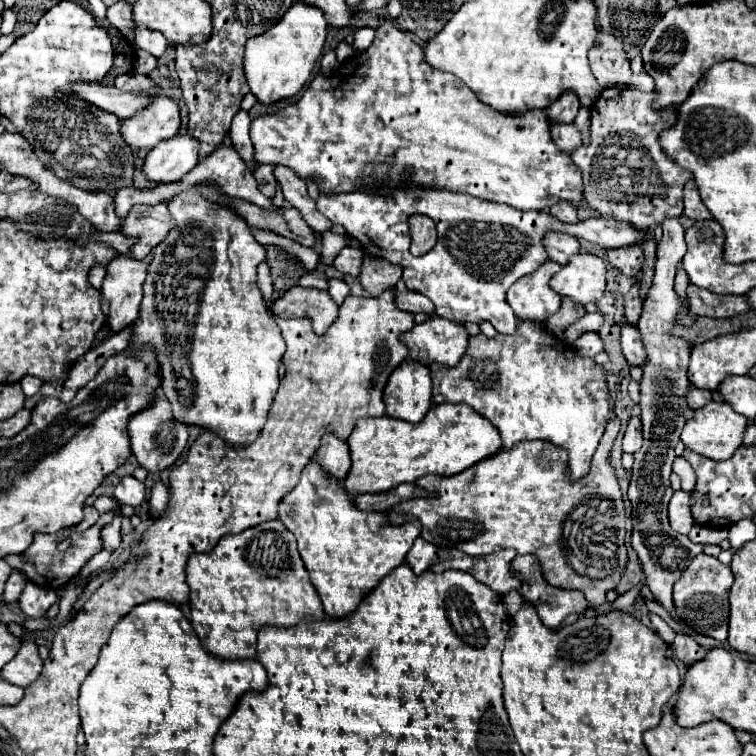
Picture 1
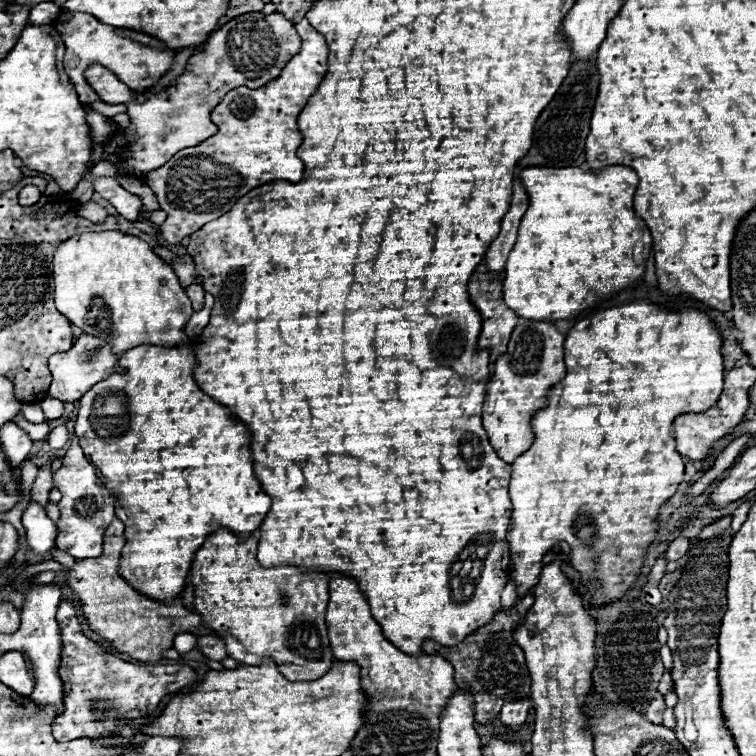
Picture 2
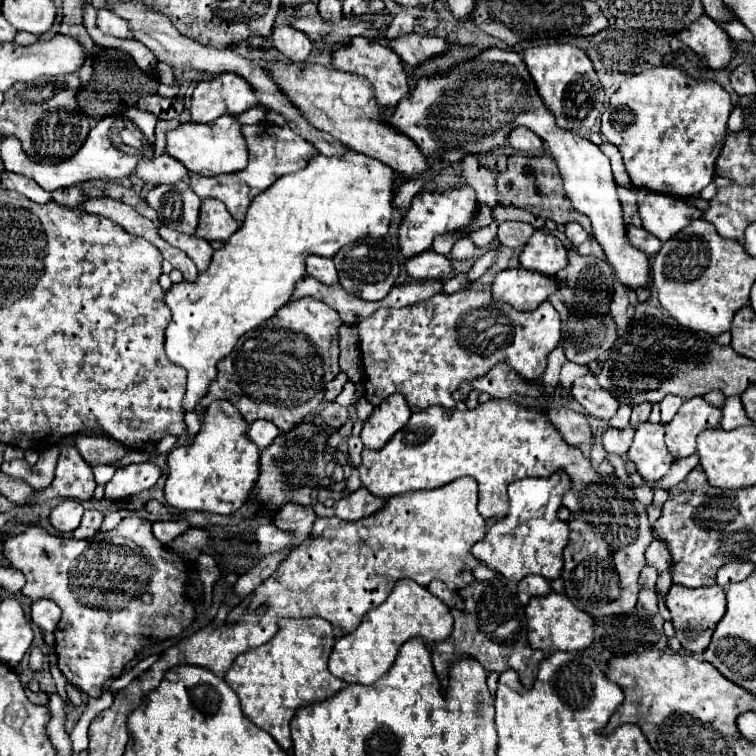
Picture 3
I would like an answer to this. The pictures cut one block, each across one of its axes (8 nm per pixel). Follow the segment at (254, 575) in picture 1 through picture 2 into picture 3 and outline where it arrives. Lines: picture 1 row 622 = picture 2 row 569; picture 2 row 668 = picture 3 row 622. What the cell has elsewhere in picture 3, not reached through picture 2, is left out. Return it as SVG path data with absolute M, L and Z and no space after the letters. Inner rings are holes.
M318 616L312 618L310 624L314 628L308 628L308 632L280 628L280 632L264 646L240 654L224 676L224 680L238 694L244 714L258 728L268 732L286 752L292 748L290 720L296 710L306 704L324 702L346 686L328 672L328 658L336 640L334 628Z

